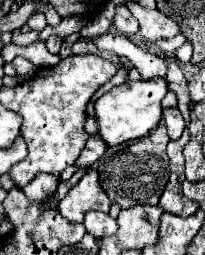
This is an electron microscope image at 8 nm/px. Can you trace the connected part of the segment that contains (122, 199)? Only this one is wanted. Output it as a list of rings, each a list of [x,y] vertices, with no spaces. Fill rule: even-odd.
[[[158,124],[148,136],[130,140],[130,144],[106,148],[104,156],[96,162],[96,170],[100,174],[100,184],[108,198],[116,202],[120,208],[136,206],[136,204],[158,204],[160,194],[164,192],[168,180],[168,156],[166,144],[170,142],[166,134],[166,124]]]

